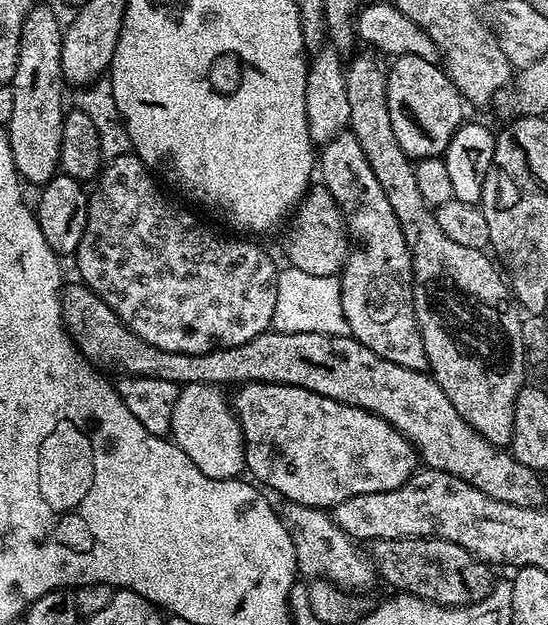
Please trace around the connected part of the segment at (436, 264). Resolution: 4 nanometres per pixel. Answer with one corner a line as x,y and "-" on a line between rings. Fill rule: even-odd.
369,54
349,58
347,62
347,101
351,103
348,129
359,140
359,148
363,148
363,156
367,156
371,172
375,172
375,180
379,180
379,188
383,188
387,200
391,200
391,208
403,228
403,236
413,257
413,307
429,361
428,373
433,375
439,388
447,392
447,400
455,404
455,412
459,412
459,416
463,416
463,420
467,420
467,424
471,424
471,428
479,432
483,440
498,448
508,447
513,431
515,400
527,382
522,315
511,297
498,263
485,250
469,248
451,240
439,228
436,213
426,206
423,196
419,196
419,184
413,171
414,159
406,156
403,148
399,148
399,140
395,140
395,132
391,128
391,112
387,108
386,71
383,66
381,70
380,64
372,58
374,55

